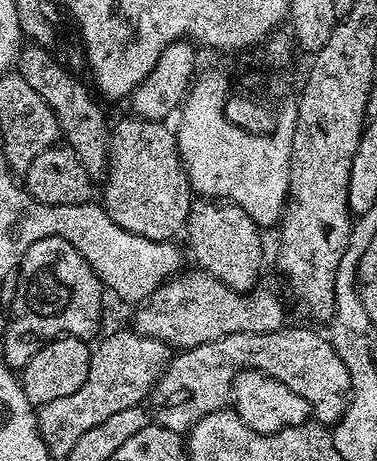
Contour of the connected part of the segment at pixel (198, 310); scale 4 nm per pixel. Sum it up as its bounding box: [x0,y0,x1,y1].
[133,270,286,349]

